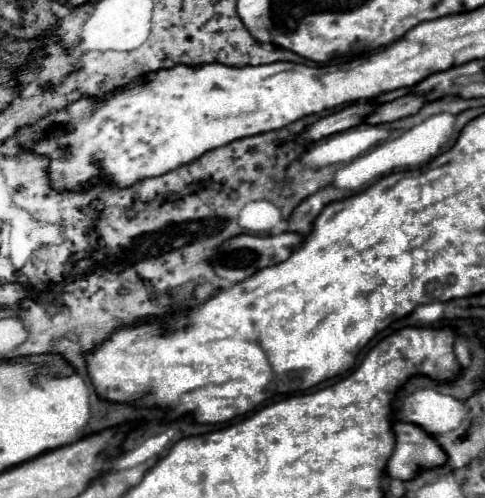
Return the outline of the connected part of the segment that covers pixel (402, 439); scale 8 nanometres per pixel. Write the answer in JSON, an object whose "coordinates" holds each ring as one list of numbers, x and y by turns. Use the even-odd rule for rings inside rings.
{"coordinates":[[396,421,392,423,394,431,394,451,386,463,386,475,408,481,422,467,436,467,446,461,444,451,434,441,432,435,422,431,418,425]]}

